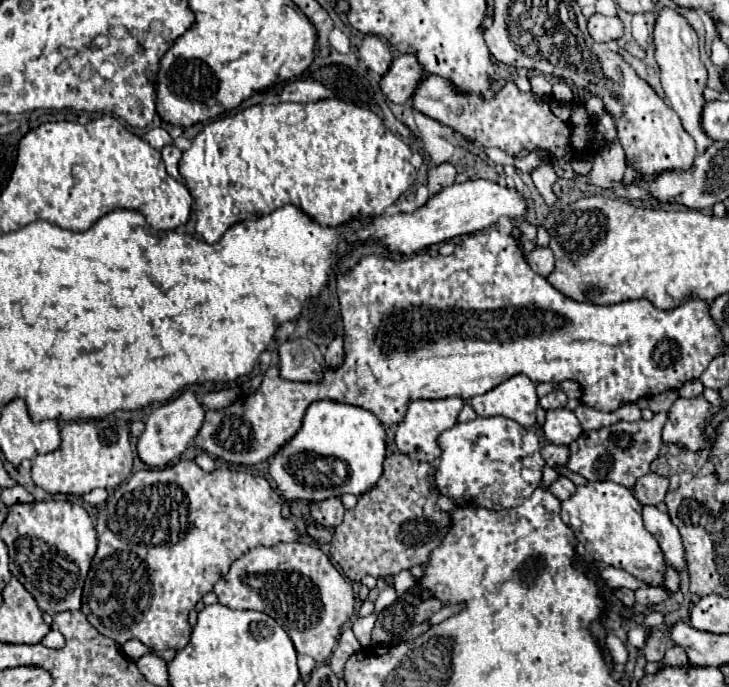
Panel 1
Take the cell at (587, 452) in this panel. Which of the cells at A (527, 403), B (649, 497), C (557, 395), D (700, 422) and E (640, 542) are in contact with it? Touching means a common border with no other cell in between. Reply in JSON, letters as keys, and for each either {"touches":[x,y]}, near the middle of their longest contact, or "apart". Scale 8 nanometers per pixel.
{"A":"apart","B":{"touches":[640,478]},"C":"apart","D":{"touches":[662,429]},"E":{"touches":[611,480]}}

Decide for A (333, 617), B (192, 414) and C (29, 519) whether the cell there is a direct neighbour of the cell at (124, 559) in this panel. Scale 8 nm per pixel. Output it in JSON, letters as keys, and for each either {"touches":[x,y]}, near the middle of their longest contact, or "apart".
{"A":{"touches":[248,550]},"B":{"touches":[167,465]},"C":{"touches":[90,563]}}

